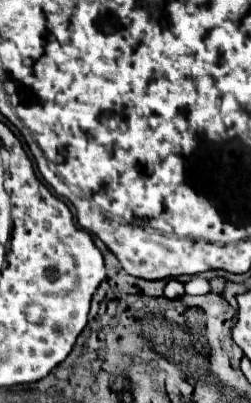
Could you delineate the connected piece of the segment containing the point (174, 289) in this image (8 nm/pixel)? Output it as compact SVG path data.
M170 279L164 287L164 295L168 299L176 299L176 297L182 297L184 295L184 285L178 281L178 279Z

